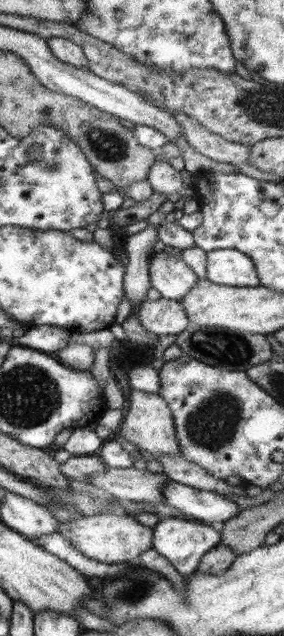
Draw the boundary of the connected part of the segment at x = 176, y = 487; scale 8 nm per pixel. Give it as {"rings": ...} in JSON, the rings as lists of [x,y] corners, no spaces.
{"rings":[[[171,480],[163,489],[164,502],[175,507],[181,515],[203,520],[207,524],[219,524],[237,515],[237,504],[212,491],[203,491]]]}

